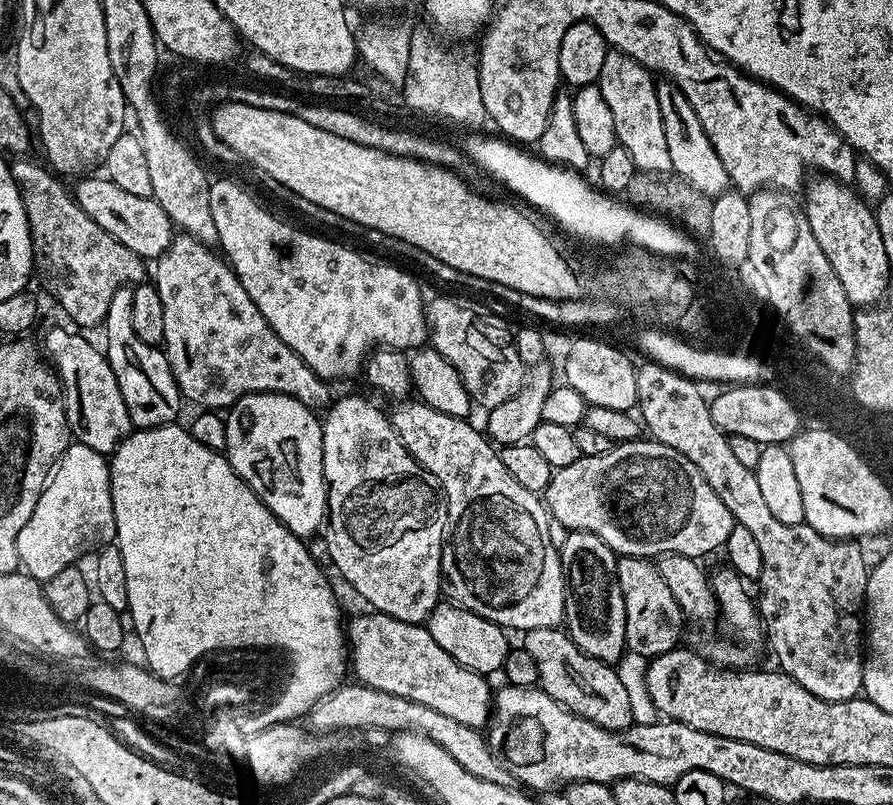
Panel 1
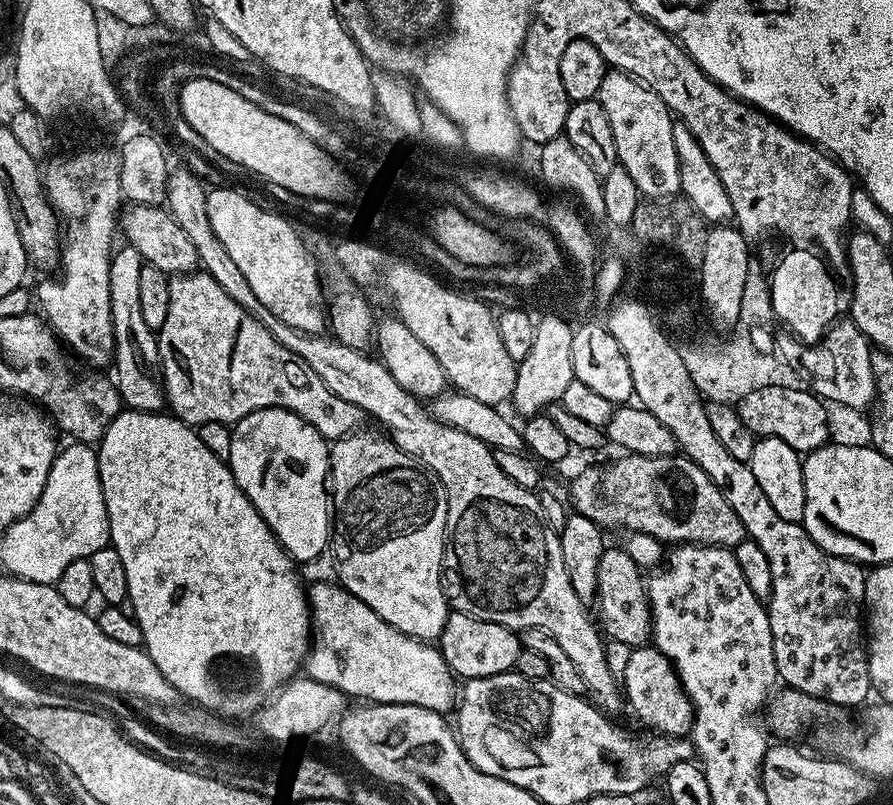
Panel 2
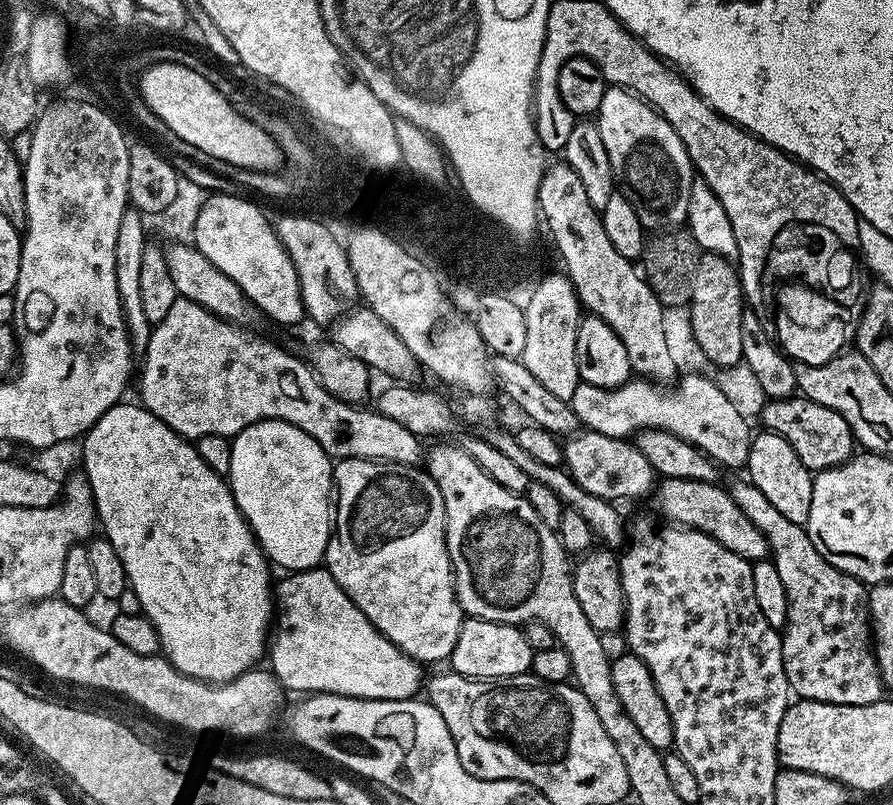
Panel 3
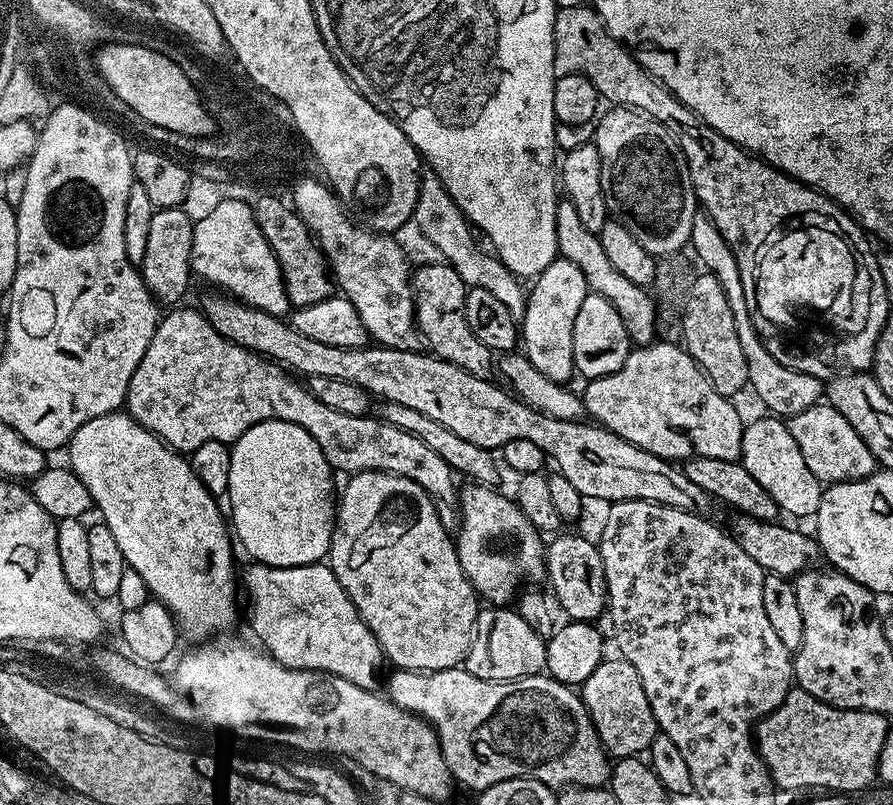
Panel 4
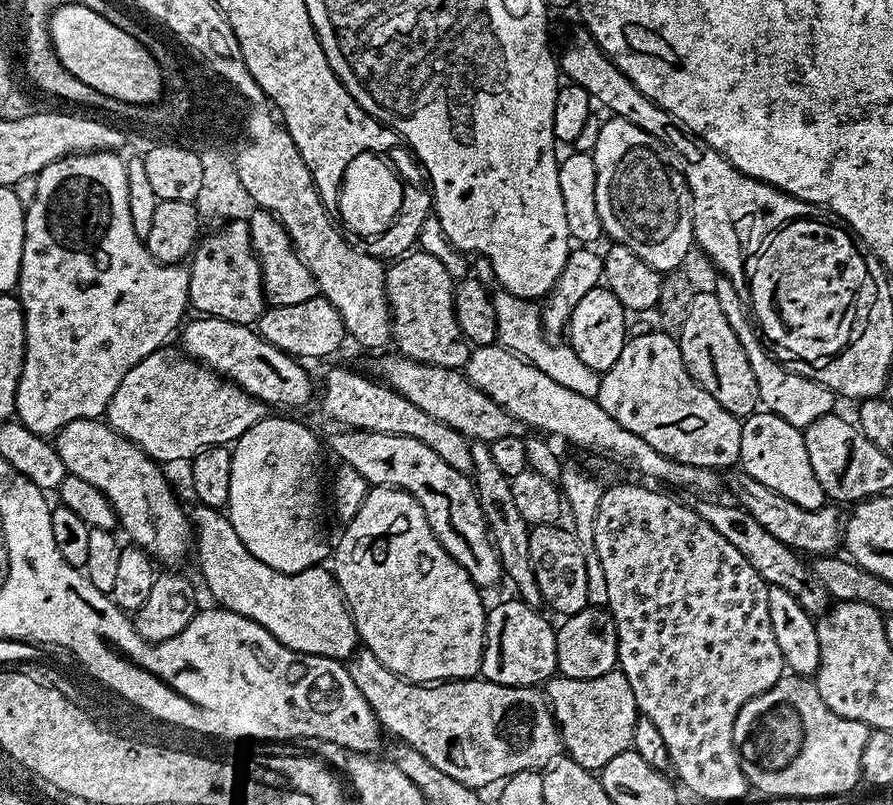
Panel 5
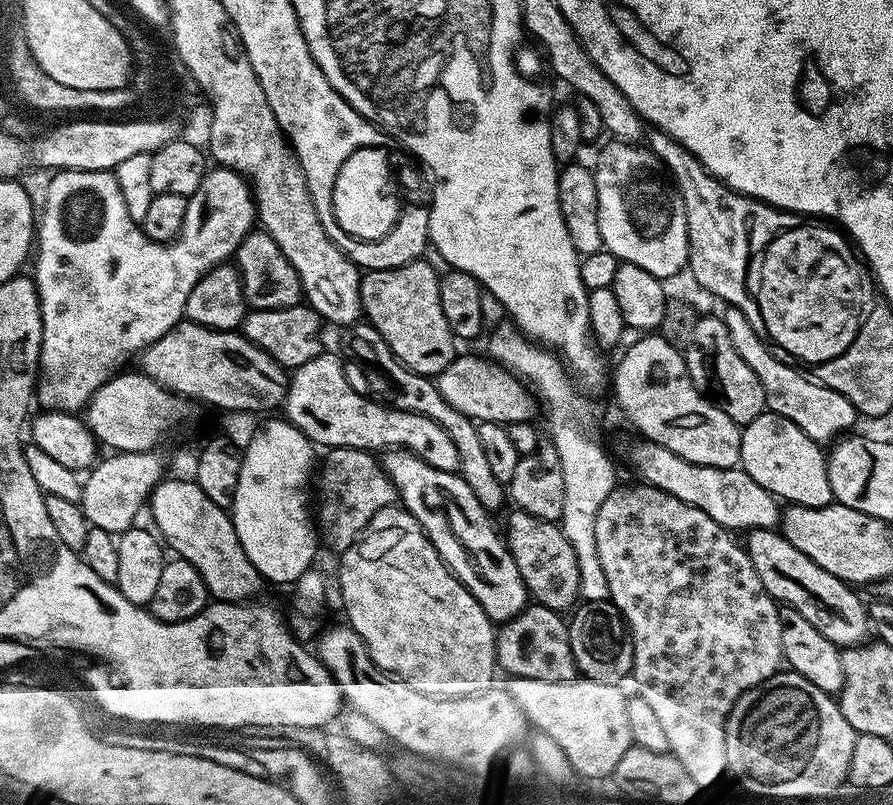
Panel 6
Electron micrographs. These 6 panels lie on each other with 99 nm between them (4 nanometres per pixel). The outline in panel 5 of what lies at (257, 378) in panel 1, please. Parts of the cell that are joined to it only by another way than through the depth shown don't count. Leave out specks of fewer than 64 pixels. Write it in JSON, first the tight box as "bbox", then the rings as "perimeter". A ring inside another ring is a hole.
{"bbox":[106,346,502,590],"perimeter":[[[176,346],[152,352],[118,382],[106,423],[157,462],[191,461],[203,448],[228,446],[269,415],[269,405],[233,382],[197,364]],[[344,428],[336,430],[332,436],[332,452],[337,456],[340,464],[349,464],[358,474],[368,480],[369,485],[385,488],[402,488],[422,506],[434,534],[450,555],[462,565],[476,583],[476,587],[487,590],[491,584],[502,580],[500,556],[496,553],[495,543],[489,533],[488,523],[484,520],[484,511],[480,499],[476,497],[476,485],[469,477],[463,476],[458,470],[446,466],[430,446],[422,446],[418,438],[406,438],[398,434],[382,434],[381,432],[367,432],[361,428]]]}

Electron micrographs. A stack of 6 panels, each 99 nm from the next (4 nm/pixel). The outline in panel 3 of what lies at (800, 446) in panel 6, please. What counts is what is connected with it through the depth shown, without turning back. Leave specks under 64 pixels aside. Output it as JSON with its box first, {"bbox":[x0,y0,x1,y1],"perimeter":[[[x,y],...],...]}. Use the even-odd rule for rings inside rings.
{"bbox":[746,430,813,525],"perimeter":[[[760,430],[752,437],[750,454],[746,465],[746,472],[749,472],[750,483],[782,514],[782,518],[790,518],[790,522],[807,525],[810,514],[810,494],[812,493],[813,473],[806,466],[802,466],[802,458],[794,454],[790,442],[778,434],[767,430]]]}

